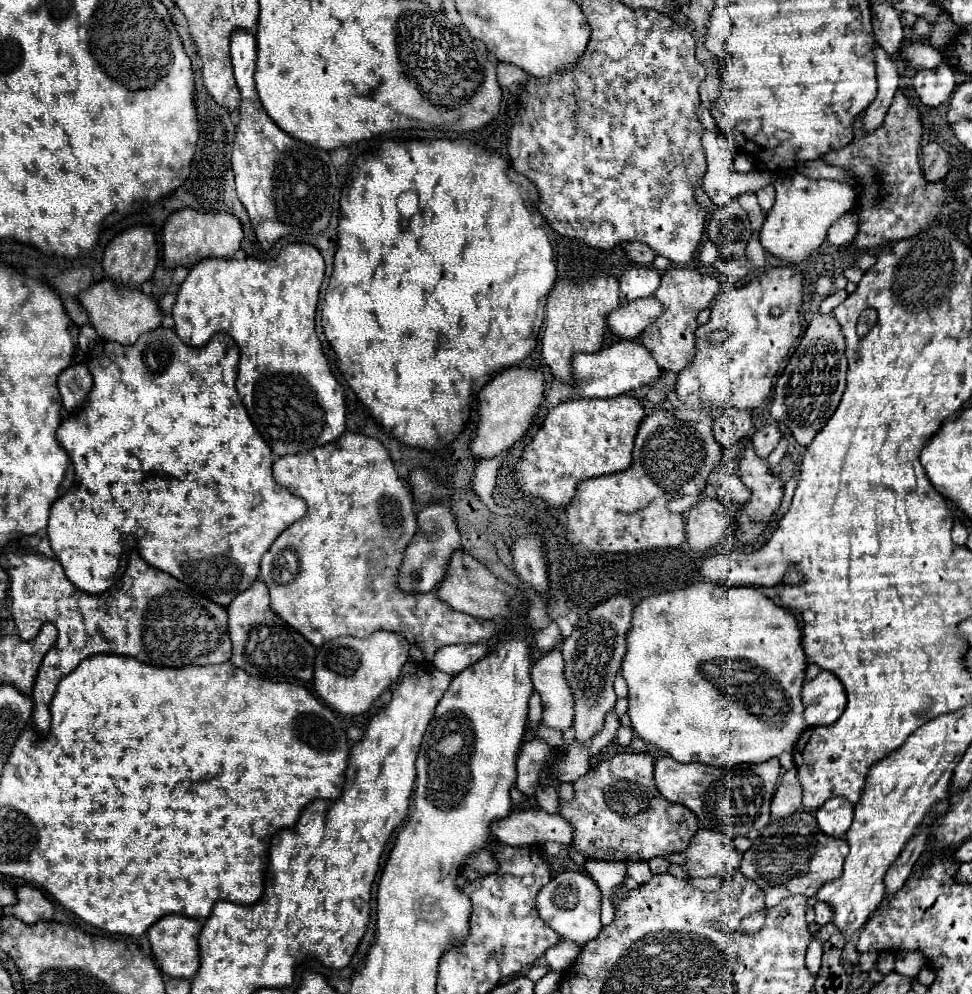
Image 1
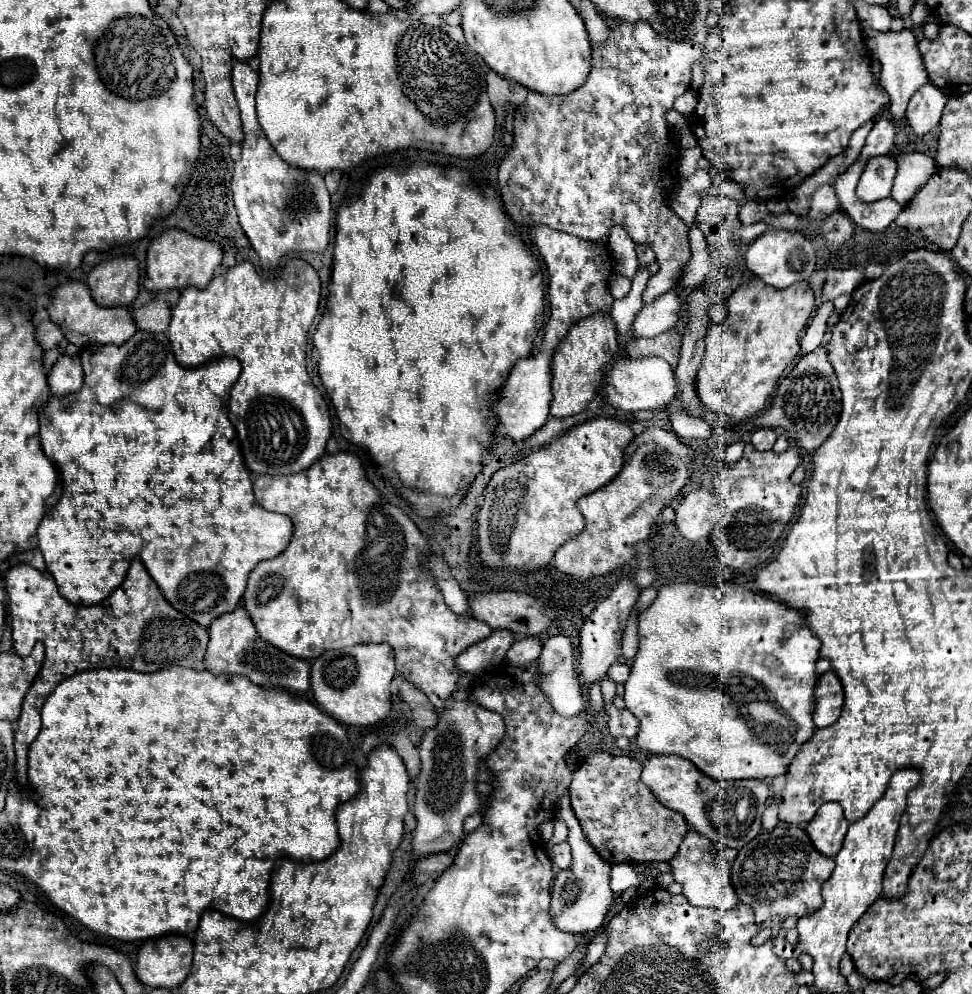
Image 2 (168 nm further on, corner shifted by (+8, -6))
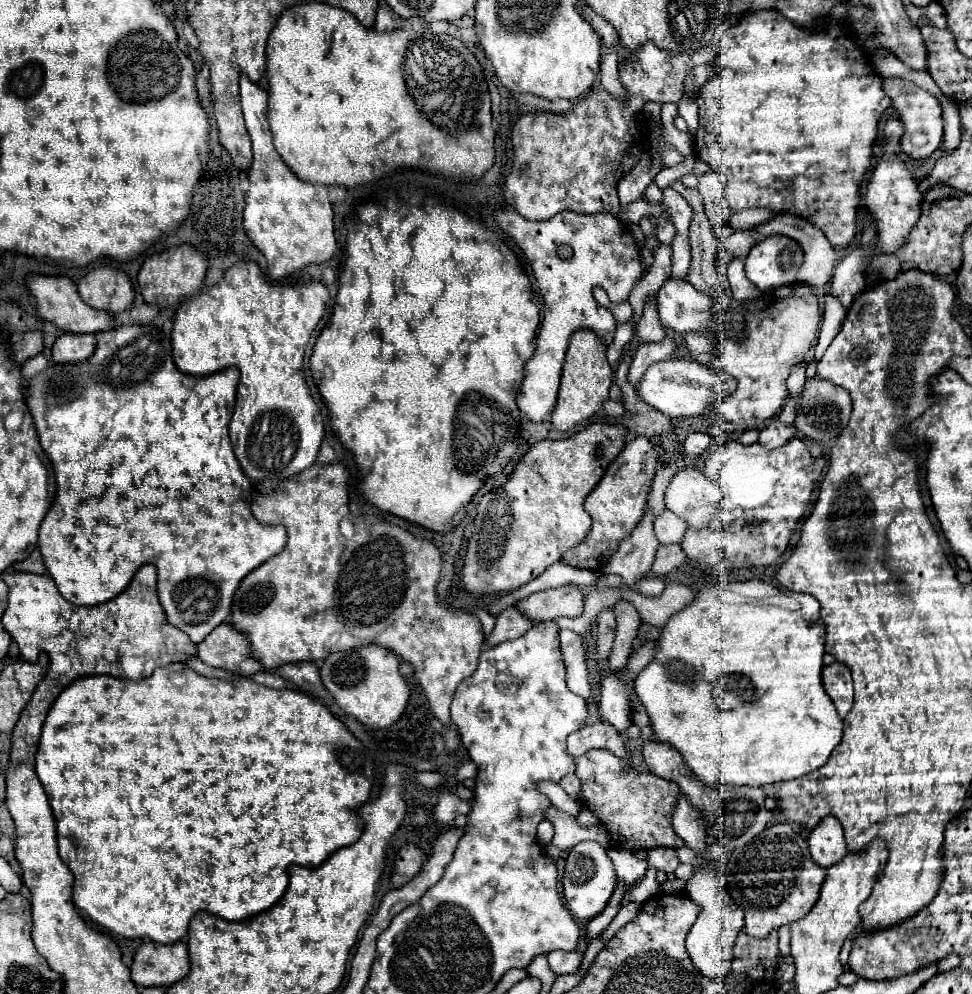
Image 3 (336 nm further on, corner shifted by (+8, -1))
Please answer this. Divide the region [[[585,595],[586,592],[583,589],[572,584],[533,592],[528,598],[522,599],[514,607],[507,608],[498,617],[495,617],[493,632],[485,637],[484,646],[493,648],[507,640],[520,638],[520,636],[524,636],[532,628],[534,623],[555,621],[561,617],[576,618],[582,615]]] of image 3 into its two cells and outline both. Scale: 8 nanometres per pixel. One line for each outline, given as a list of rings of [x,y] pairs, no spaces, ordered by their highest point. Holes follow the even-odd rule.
[[[566,584],[533,592],[514,607],[534,623],[555,621],[557,618],[576,618],[582,615],[586,592],[579,586]]]
[[[510,607],[495,617],[495,626],[493,632],[485,637],[484,646],[493,648],[507,640],[515,640],[524,636],[534,625],[533,621],[529,621],[524,613],[521,613],[516,607]]]

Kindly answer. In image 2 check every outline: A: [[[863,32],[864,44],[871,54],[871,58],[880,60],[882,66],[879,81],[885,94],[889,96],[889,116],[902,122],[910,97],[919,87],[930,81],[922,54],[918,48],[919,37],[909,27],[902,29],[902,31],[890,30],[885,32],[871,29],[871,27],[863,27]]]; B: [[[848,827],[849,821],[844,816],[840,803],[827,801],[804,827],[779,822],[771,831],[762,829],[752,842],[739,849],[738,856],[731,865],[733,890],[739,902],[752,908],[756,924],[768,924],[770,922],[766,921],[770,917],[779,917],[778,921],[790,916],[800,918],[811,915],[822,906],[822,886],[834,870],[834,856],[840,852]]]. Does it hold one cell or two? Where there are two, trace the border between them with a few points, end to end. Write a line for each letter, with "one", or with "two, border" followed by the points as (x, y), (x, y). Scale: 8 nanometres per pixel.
A: one
B: two, border (804, 827), (811, 842), (822, 853), (833, 858)

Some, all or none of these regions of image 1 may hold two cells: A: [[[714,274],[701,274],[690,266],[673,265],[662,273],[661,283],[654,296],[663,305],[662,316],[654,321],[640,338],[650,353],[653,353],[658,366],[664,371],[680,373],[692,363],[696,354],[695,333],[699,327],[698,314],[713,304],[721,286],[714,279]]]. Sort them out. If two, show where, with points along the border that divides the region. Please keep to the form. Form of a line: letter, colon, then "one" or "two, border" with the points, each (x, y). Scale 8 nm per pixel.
A: one

